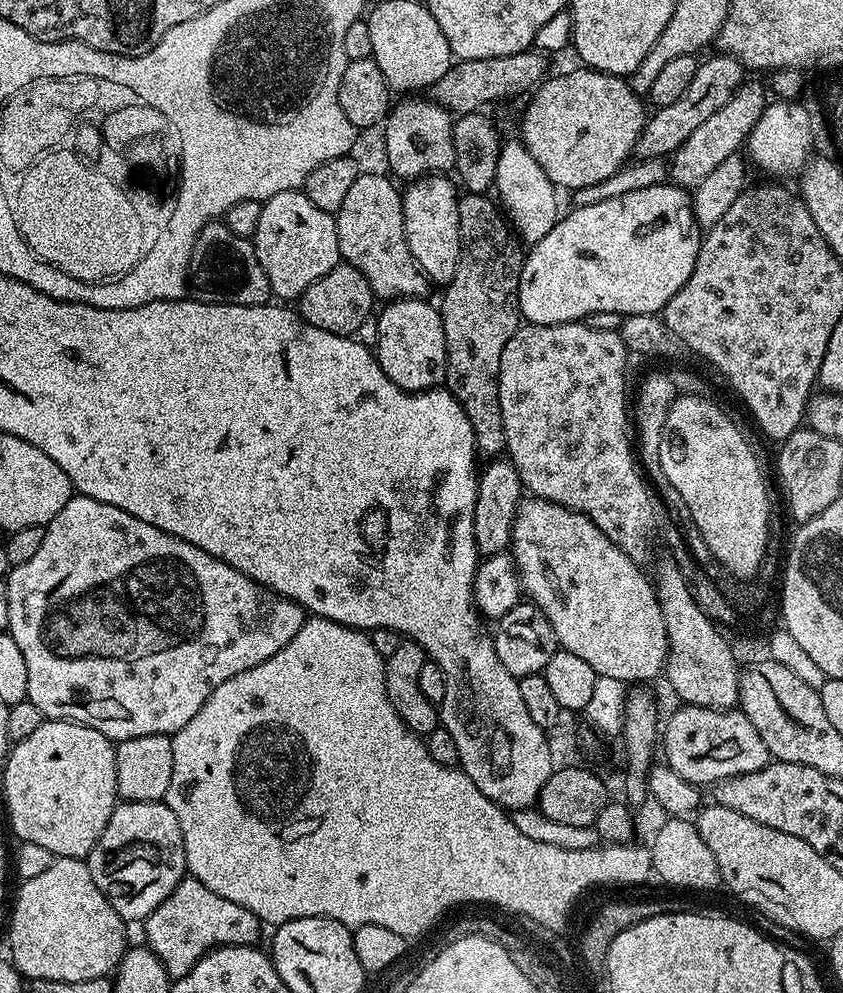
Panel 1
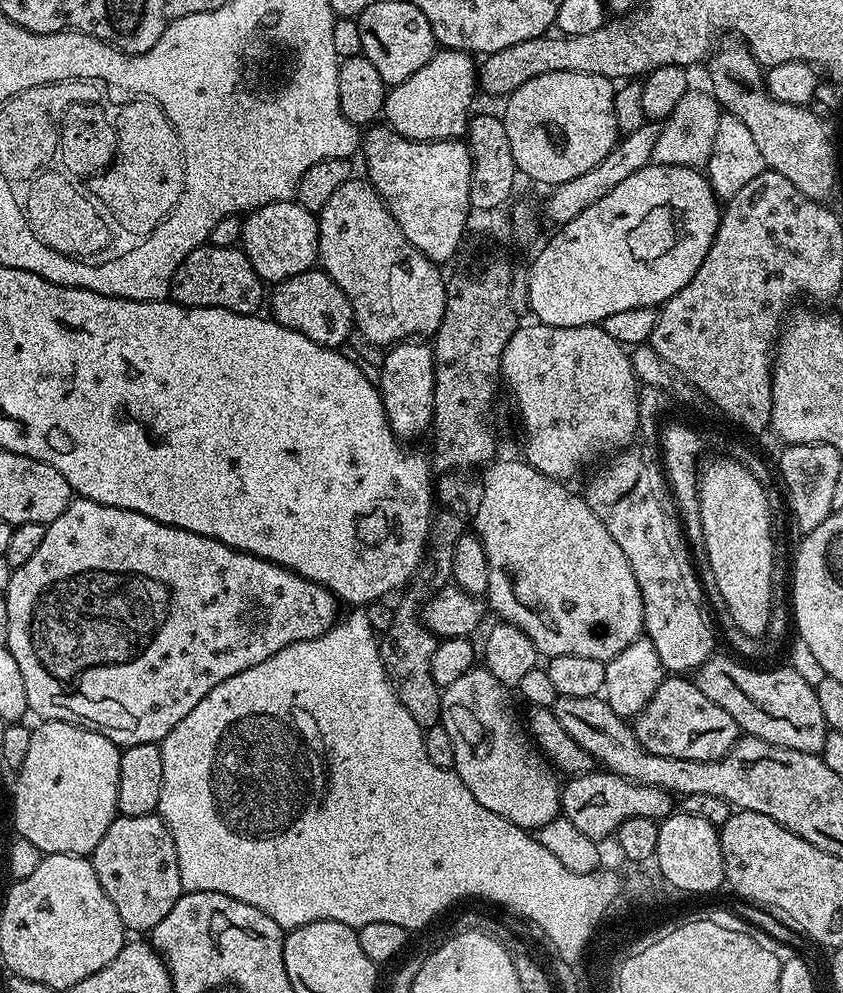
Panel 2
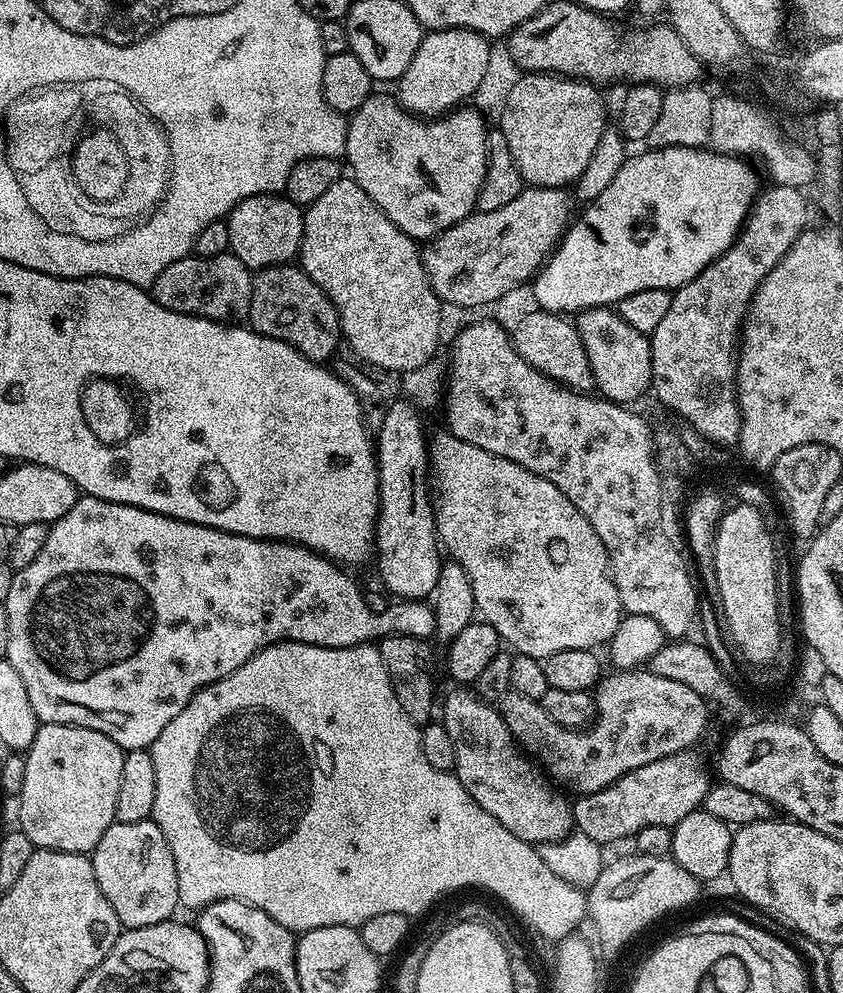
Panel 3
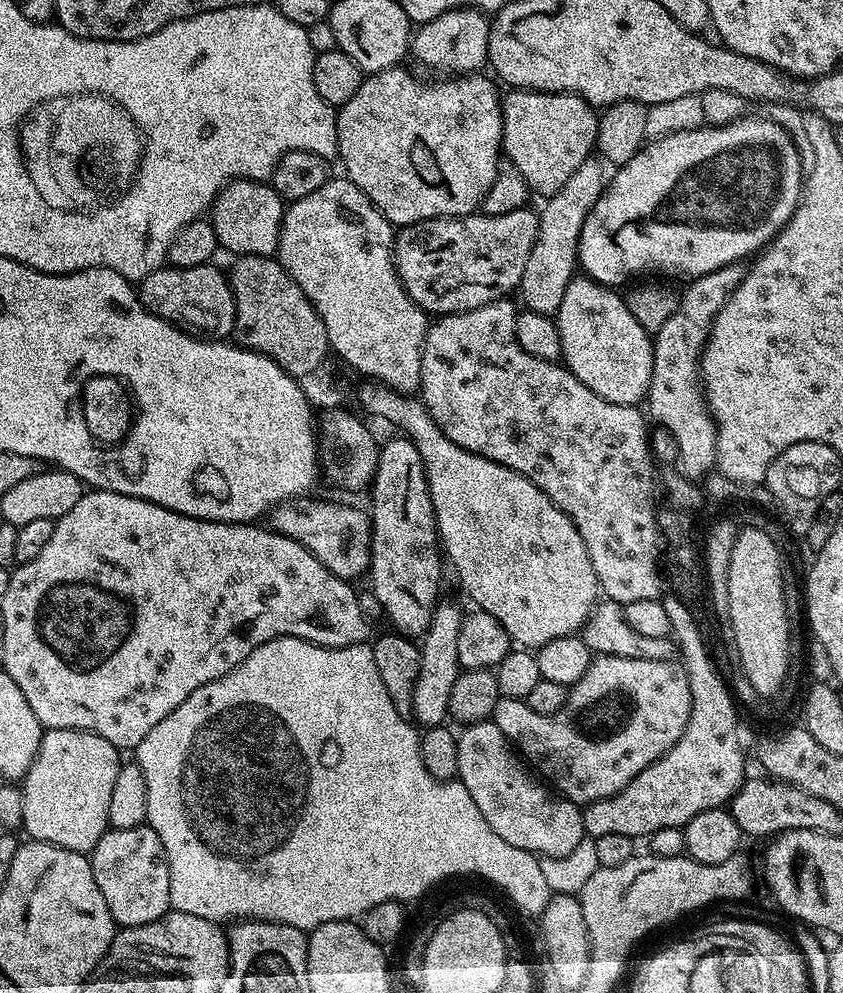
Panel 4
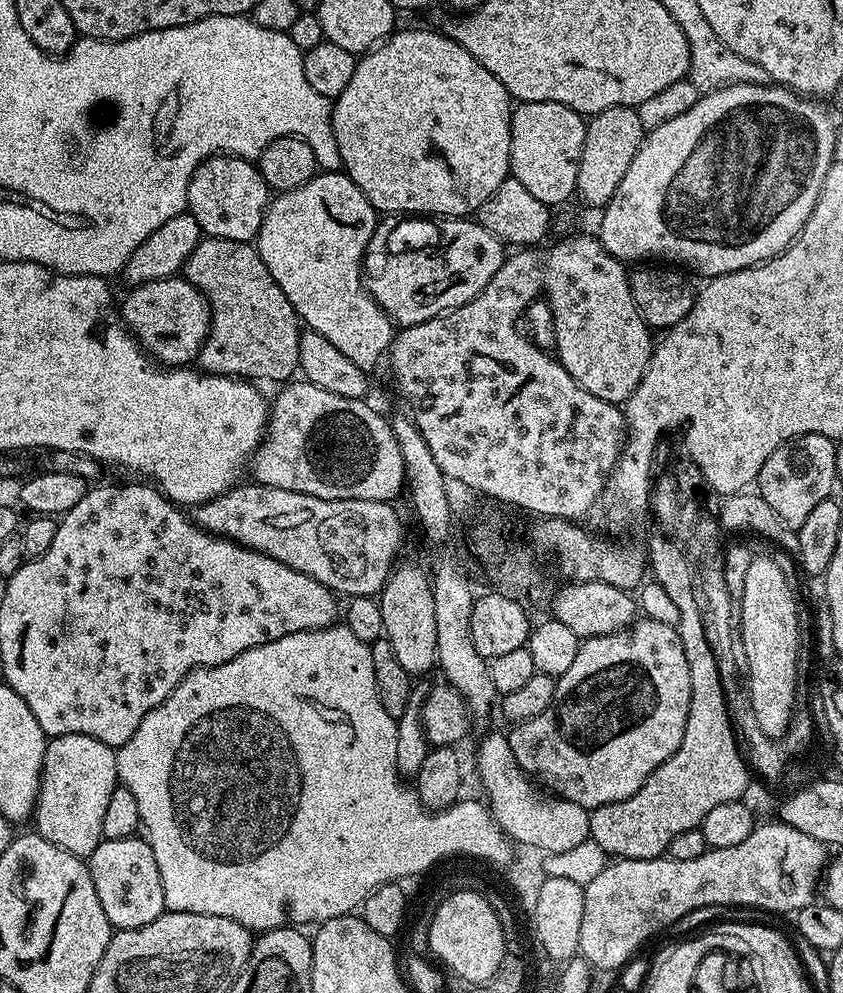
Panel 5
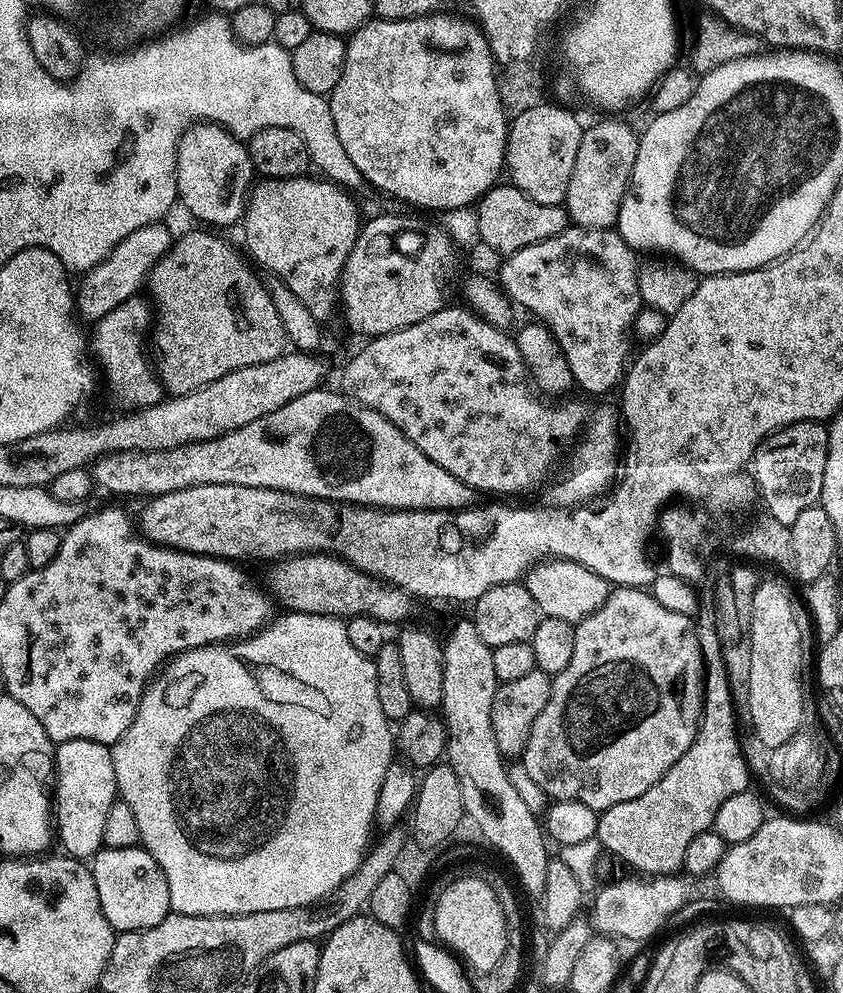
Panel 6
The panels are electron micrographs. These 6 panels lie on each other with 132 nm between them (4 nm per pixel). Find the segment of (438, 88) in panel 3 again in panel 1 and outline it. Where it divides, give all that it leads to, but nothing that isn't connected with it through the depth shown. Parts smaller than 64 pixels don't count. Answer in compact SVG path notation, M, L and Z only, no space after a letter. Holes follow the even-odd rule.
M404 98L401 104L393 103L382 126L384 154L391 170L405 180L422 176L444 174L456 165L454 158L453 115L431 98Z

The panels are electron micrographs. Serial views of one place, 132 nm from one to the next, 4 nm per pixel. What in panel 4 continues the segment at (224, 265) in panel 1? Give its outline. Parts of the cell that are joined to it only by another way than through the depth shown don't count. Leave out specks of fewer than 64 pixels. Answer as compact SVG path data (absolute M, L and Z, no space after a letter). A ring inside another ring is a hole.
M209 262L202 266L173 268L165 266L139 281L138 295L145 308L155 316L169 320L177 328L197 337L220 342L233 335L236 327L236 304L229 277Z

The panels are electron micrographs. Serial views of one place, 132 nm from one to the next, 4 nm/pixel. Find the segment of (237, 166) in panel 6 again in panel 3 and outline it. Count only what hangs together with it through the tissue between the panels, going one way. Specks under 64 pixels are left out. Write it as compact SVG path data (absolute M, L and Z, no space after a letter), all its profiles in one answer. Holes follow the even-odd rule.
M283 194L251 196L238 202L226 217L228 226L228 247L249 270L273 268L276 264L287 264L297 259L302 234L304 233L304 214L301 205L289 200Z

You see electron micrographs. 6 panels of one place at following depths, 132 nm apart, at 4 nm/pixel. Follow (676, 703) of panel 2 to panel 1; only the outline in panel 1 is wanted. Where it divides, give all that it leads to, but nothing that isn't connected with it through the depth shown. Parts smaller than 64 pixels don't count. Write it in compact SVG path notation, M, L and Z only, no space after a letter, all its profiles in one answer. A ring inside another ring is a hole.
M681 703L679 707L680 709L669 720L667 717L662 728L663 759L671 768L678 770L678 774L682 774L682 778L686 782L697 786L711 786L719 780L725 780L731 776L754 774L770 763L766 742L762 742L762 734L758 734L758 730L754 730L754 722L750 722L750 718L746 718L744 712L694 706L686 703Z

